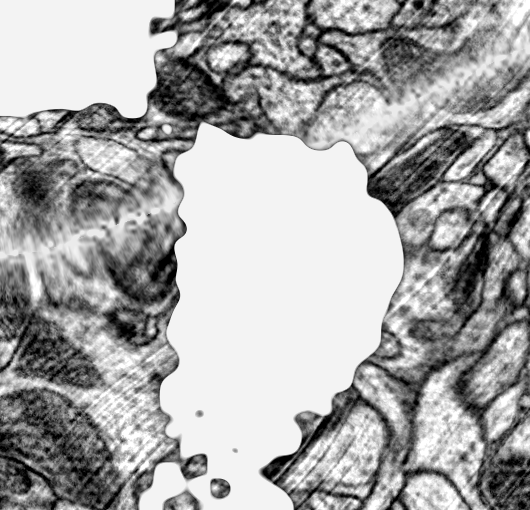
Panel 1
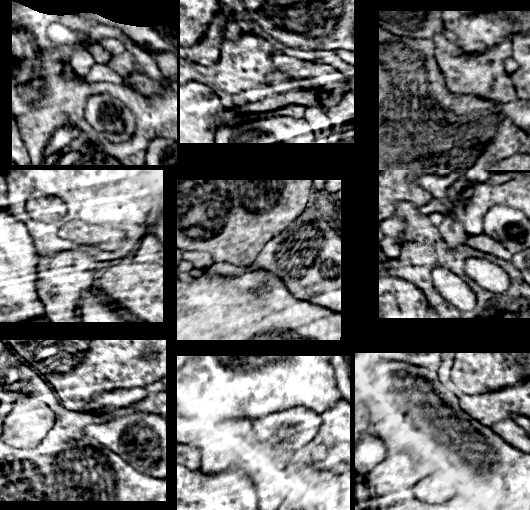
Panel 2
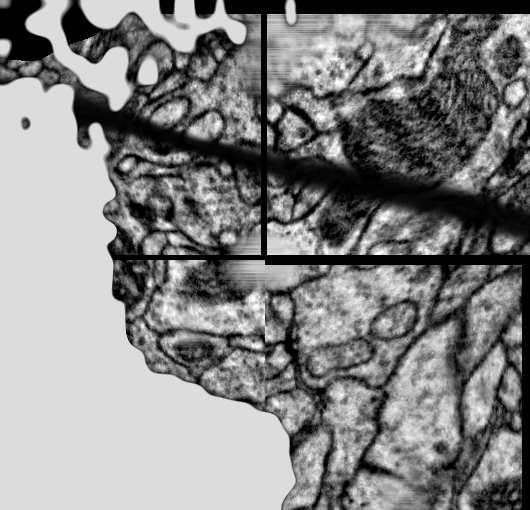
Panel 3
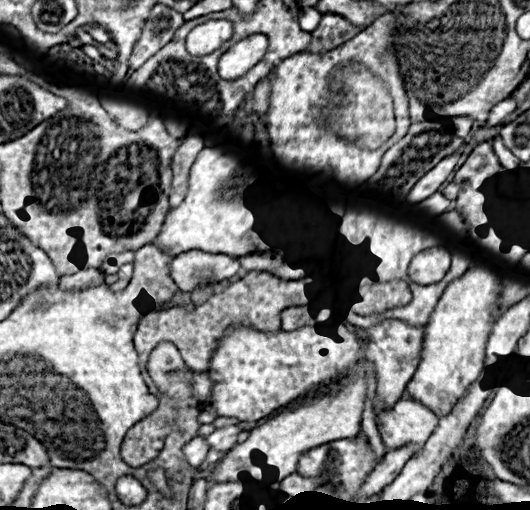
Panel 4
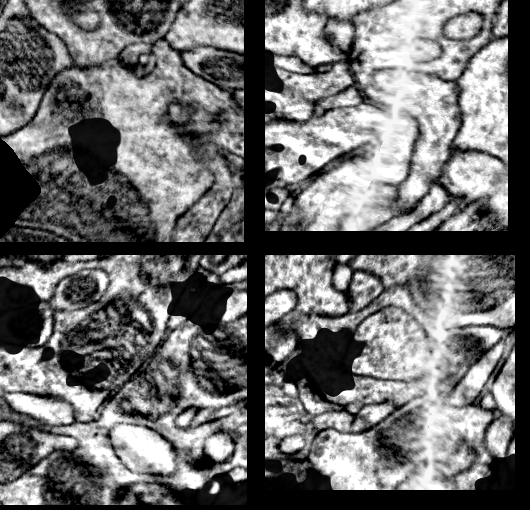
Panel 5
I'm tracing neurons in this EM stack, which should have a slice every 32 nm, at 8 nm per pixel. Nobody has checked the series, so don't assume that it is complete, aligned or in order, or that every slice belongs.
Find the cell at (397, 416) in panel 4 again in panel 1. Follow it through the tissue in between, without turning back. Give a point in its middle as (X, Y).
(436, 509)

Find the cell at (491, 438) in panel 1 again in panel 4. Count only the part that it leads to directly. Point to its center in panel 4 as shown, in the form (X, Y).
(516, 320)

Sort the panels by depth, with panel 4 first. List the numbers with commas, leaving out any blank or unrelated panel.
4, 2, 3, 5, 1

